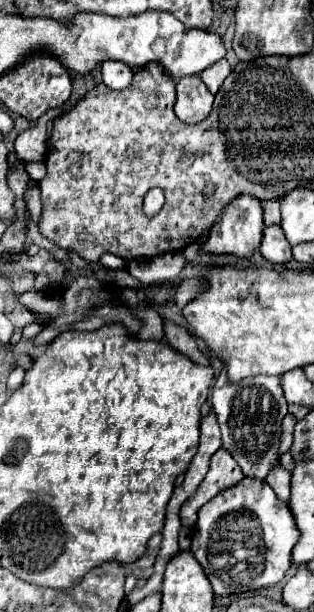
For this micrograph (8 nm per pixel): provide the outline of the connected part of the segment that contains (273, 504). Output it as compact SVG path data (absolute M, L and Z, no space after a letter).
M244 478L238 482L238 486L224 490L222 494L206 502L206 506L202 506L202 510L198 512L198 522L192 530L190 552L202 564L214 588L214 594L240 596L248 590L258 590L278 584L284 578L286 570L292 566L292 548L296 546L296 540L298 540L298 528L294 516L290 516L288 504L278 500L270 484L258 482L254 478Z

